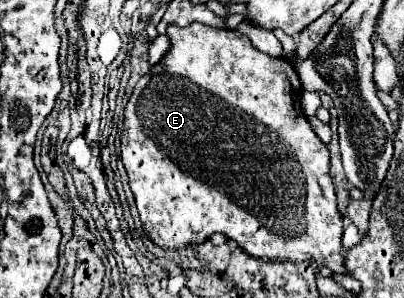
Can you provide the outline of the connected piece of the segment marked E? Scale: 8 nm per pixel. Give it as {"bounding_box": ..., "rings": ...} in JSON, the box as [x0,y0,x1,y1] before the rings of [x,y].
{"bounding_box":[122,24,344,274],"rings":[[[190,24],[188,28],[170,26],[166,30],[170,38],[170,50],[166,56],[150,68],[146,76],[134,86],[134,92],[124,110],[124,128],[122,128],[122,162],[128,174],[128,184],[136,198],[136,208],[140,212],[144,234],[164,250],[180,250],[186,246],[198,246],[198,242],[206,242],[210,234],[222,232],[228,240],[236,242],[246,254],[254,258],[270,258],[270,260],[288,260],[288,262],[316,262],[318,266],[326,266],[336,274],[344,274],[344,258],[340,256],[340,238],[342,238],[342,216],[336,208],[336,192],[328,174],[328,148],[314,134],[308,118],[300,108],[300,80],[290,60],[272,58],[268,54],[258,52],[250,40],[236,30],[210,28],[206,24]]]}

